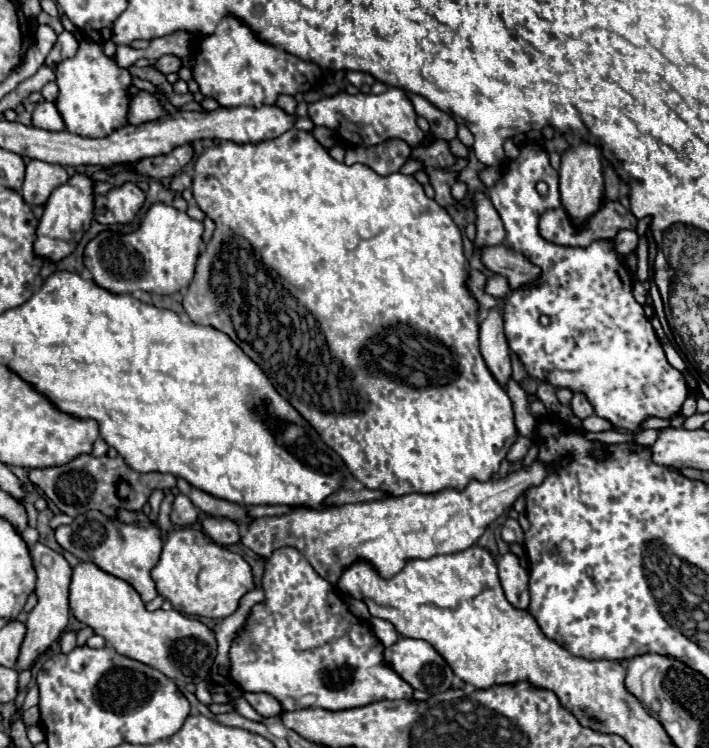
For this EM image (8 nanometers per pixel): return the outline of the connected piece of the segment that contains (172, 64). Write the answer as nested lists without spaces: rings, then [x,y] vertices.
[[[162,56],[162,58],[158,58],[152,66],[160,72],[160,74],[170,74],[170,72],[178,72],[178,68],[180,68],[180,58],[176,58],[176,56]]]

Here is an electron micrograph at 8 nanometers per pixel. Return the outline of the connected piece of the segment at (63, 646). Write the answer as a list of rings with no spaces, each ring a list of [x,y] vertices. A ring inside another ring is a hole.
[[[76,630],[64,632],[62,638],[60,638],[60,650],[66,654],[66,652],[70,652],[74,648],[76,648]]]

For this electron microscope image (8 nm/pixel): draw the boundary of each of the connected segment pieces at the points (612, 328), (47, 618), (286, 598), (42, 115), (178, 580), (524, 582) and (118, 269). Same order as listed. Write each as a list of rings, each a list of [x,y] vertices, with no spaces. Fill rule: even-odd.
[[[526,144],[526,146],[522,146],[522,148],[520,148],[520,156],[518,156],[516,160],[508,162],[508,168],[506,168],[504,176],[500,178],[500,182],[498,182],[496,186],[490,188],[488,194],[490,194],[490,200],[492,200],[494,208],[498,210],[500,218],[502,218],[502,222],[504,222],[504,228],[506,228],[506,244],[512,246],[516,252],[524,254],[532,264],[536,264],[536,266],[542,268],[540,284],[534,286],[534,288],[520,288],[520,290],[516,290],[516,292],[506,300],[506,308],[504,308],[504,332],[506,332],[506,338],[508,338],[508,342],[510,342],[512,352],[516,352],[516,354],[520,356],[520,360],[522,360],[524,368],[528,370],[528,374],[530,374],[532,378],[536,378],[536,380],[544,380],[544,378],[546,378],[554,388],[572,388],[574,392],[578,392],[578,390],[584,392],[584,394],[588,396],[588,400],[592,402],[596,414],[602,416],[602,418],[606,418],[606,420],[610,420],[616,430],[636,432],[636,430],[642,426],[642,422],[644,422],[646,418],[650,418],[650,416],[656,416],[656,418],[670,418],[670,416],[678,414],[678,412],[682,410],[682,404],[684,404],[686,396],[688,396],[688,386],[686,386],[686,382],[684,382],[684,376],[682,376],[674,366],[668,364],[666,354],[664,354],[664,350],[662,350],[662,344],[660,344],[660,340],[656,338],[656,334],[654,334],[654,330],[652,330],[652,324],[644,318],[642,306],[634,300],[634,296],[632,296],[632,286],[628,284],[628,272],[626,272],[622,260],[612,252],[612,242],[596,242],[596,244],[590,244],[588,248],[562,248],[562,246],[556,246],[556,244],[548,244],[548,242],[538,234],[538,218],[540,218],[540,214],[546,212],[548,208],[558,208],[561,206],[559,176],[558,172],[556,172],[556,170],[550,166],[550,162],[548,162],[548,152],[546,152],[542,146],[536,146],[536,144]],[[538,180],[548,182],[548,194],[546,194],[546,196],[540,196],[540,194],[536,192],[534,186],[536,186]]]
[[[40,542],[34,548],[30,548],[30,554],[32,554],[34,570],[38,574],[38,582],[36,582],[38,604],[34,606],[34,610],[28,614],[28,620],[26,620],[28,632],[26,632],[22,650],[20,650],[20,660],[18,660],[20,670],[32,668],[36,656],[40,652],[44,652],[62,634],[62,630],[66,628],[68,618],[70,618],[70,606],[68,606],[68,586],[70,586],[70,576],[72,576],[70,564],[66,562],[66,558],[60,552],[48,548]]]
[[[278,548],[266,562],[266,572],[262,578],[266,602],[254,606],[246,628],[234,640],[230,648],[232,670],[230,678],[244,692],[268,692],[282,702],[284,712],[298,710],[300,698],[314,696],[312,706],[326,710],[350,710],[368,706],[380,700],[410,700],[412,686],[406,684],[388,664],[384,664],[384,646],[372,636],[368,622],[356,618],[346,604],[340,600],[332,586],[316,576],[314,568],[296,552],[296,548]]]
[[[40,102],[36,106],[36,110],[32,112],[32,126],[42,128],[42,130],[50,130],[50,132],[64,130],[62,116],[58,114],[54,102]]]
[[[192,528],[168,534],[160,562],[152,570],[152,578],[158,592],[170,600],[174,610],[188,616],[218,620],[234,614],[242,596],[254,590],[254,576],[248,562],[240,554],[230,552]]]
[[[504,554],[498,560],[498,576],[506,594],[506,600],[516,610],[528,610],[530,598],[528,598],[528,572],[518,564],[518,558],[514,554]]]
[[[158,202],[144,214],[144,220],[136,232],[124,236],[120,236],[120,232],[102,232],[90,240],[86,246],[84,264],[94,274],[94,282],[114,294],[146,290],[168,296],[188,288],[192,282],[202,244],[202,232],[202,222],[190,218],[186,212],[180,212],[174,206]]]

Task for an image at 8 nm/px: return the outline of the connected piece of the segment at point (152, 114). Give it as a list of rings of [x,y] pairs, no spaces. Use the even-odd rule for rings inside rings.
[[[138,92],[132,96],[132,104],[128,110],[128,122],[130,124],[142,124],[150,122],[154,118],[160,118],[166,114],[166,108],[160,104],[160,100],[148,92]]]

